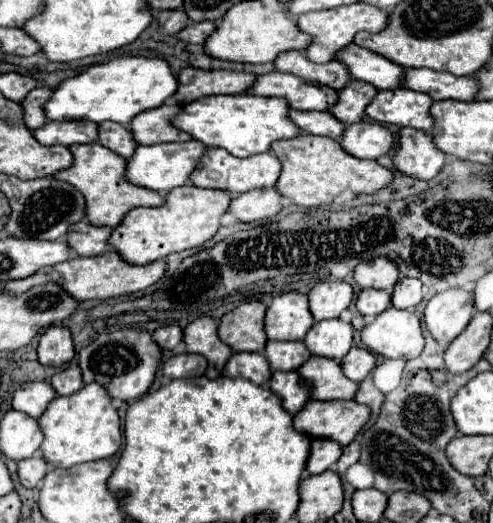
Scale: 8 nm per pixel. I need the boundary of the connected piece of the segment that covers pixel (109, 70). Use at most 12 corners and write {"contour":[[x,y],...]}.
{"contour":[[120,56],[54,90],[48,120],[130,120],[178,90],[164,58]]}

